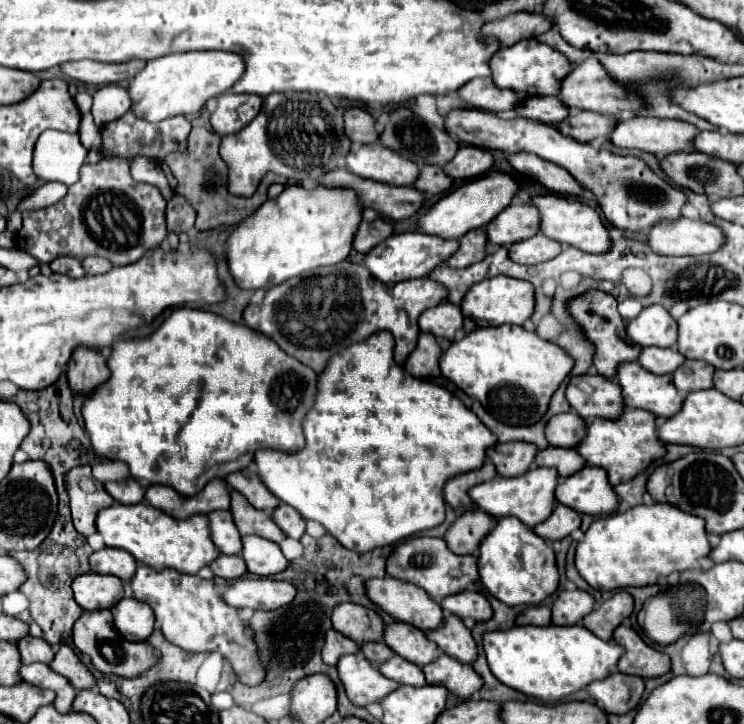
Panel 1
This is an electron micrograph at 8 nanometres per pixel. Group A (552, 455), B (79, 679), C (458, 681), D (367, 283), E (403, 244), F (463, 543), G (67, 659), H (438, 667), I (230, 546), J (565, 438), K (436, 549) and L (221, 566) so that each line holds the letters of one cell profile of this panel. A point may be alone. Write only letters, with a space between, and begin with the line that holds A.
A
B G
C H
D
E
F
I
J
K
L

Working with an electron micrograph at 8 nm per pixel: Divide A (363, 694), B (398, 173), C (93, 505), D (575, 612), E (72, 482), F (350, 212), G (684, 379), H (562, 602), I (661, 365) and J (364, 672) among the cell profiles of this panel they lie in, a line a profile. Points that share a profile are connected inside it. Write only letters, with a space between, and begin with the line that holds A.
A J
B
C E
D H
F
G
I

